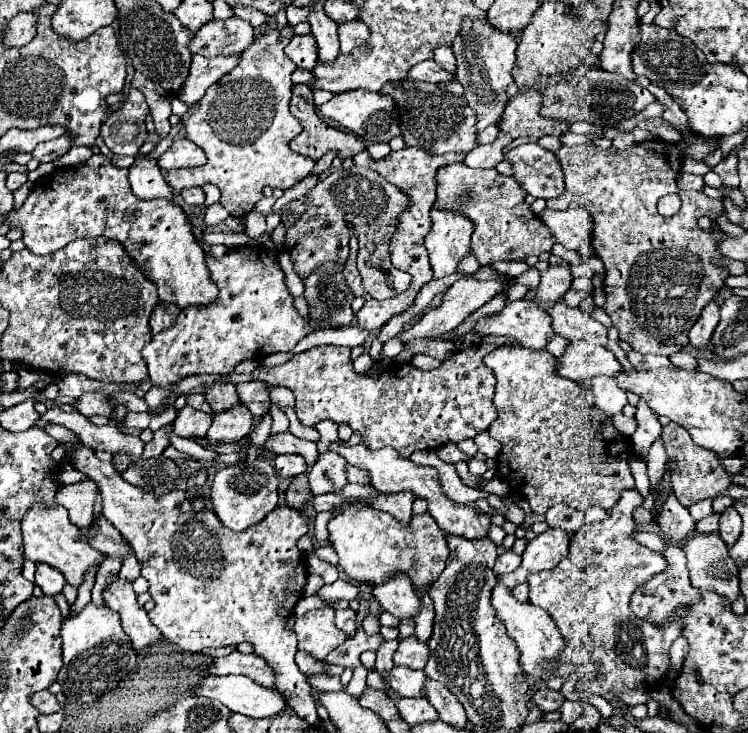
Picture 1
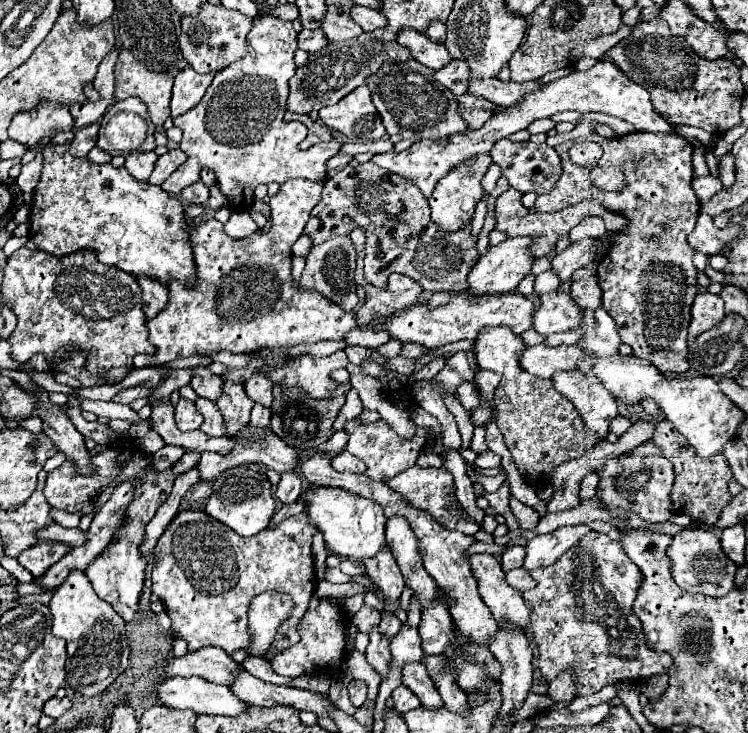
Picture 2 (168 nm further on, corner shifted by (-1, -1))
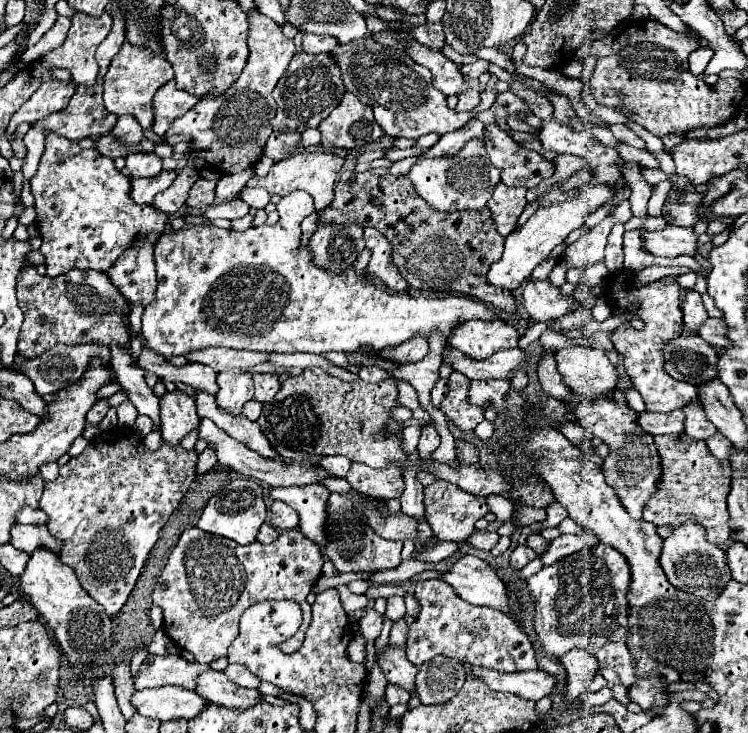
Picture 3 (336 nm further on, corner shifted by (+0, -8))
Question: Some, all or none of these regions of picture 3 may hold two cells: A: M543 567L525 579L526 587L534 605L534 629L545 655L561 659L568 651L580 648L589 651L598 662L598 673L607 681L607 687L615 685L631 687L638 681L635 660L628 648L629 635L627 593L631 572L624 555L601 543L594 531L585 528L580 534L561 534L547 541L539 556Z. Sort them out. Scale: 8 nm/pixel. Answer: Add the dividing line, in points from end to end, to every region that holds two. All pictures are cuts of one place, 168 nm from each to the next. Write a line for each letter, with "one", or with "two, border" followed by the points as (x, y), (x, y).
A: two, border (598, 543), (582, 550), (574, 551), (553, 563), (543, 566)

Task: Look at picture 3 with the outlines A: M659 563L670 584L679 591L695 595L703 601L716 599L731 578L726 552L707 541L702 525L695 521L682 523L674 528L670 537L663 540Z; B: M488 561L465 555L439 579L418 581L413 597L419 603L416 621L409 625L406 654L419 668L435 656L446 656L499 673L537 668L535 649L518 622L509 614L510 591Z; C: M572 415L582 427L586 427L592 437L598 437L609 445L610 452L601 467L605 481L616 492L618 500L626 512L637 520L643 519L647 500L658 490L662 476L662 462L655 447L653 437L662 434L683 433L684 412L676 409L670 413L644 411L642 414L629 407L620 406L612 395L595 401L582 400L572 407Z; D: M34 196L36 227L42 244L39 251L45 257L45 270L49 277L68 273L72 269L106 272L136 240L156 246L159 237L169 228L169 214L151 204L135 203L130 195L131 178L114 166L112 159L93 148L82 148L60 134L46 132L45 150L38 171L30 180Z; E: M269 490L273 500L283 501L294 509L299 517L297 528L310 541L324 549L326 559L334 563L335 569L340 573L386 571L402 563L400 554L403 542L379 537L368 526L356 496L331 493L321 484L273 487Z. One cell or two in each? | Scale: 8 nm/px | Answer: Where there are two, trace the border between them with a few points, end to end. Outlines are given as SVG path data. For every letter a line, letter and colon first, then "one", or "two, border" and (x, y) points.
A: one
B: two, border (441, 579), (448, 583), (462, 599), (475, 605), (496, 608), (508, 614)
C: two, border (639, 414), (636, 420), (637, 424), (652, 438)
D: one
E: two, border (331, 493), (326, 502), (326, 543), (323, 546), (324, 548)

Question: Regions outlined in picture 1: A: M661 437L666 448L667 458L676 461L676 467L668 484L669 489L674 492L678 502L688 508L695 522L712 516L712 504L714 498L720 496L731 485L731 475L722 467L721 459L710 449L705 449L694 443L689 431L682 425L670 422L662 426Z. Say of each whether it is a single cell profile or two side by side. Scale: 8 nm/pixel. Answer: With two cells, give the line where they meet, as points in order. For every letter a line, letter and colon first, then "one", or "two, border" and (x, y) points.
A: two, border (713, 498), (702, 498), (686, 507)

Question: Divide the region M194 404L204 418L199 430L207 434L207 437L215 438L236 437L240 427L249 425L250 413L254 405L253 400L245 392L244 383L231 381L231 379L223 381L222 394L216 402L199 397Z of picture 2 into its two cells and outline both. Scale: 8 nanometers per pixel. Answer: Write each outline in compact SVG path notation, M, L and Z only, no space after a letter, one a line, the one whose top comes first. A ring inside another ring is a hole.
M224 380L222 394L214 403L223 415L230 437L236 437L240 427L249 425L254 403L245 392L244 383Z
M199 397L194 401L194 404L196 405L197 411L204 418L203 424L199 427L201 432L207 434L207 437L230 437L224 424L223 415L217 409L215 403Z

